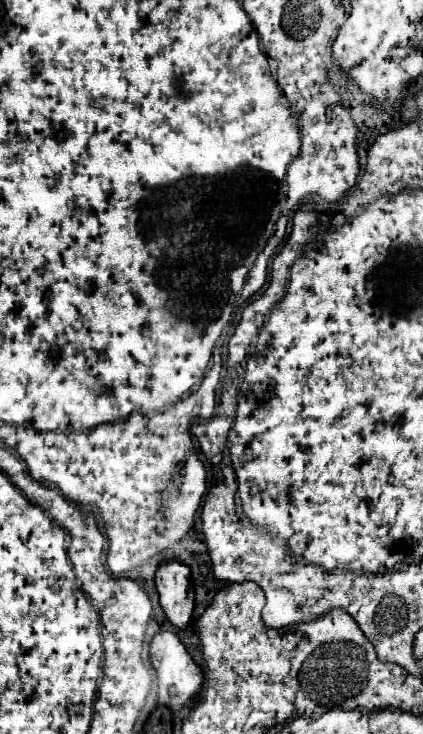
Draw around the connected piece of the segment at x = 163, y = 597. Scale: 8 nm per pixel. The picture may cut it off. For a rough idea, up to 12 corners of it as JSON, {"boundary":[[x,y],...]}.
{"boundary":[[178,559],[154,583],[166,617],[184,629],[194,609],[190,569]]}

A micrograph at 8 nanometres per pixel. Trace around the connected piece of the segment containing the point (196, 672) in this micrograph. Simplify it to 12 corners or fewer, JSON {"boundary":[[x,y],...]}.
{"boundary":[[172,631],[150,641],[158,703],[180,709],[202,669]]}

